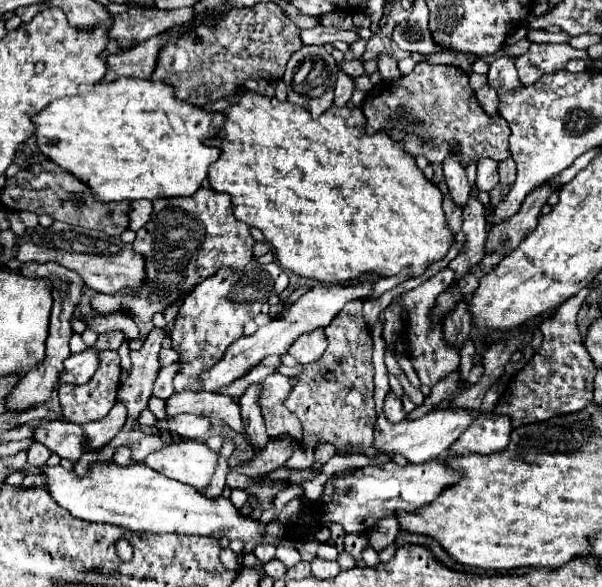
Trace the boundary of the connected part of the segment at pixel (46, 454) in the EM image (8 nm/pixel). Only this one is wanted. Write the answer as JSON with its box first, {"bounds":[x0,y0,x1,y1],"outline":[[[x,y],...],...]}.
{"bounds":[27,443,51,467],"outline":[[[33,443],[27,449],[27,453],[29,453],[29,465],[35,465],[35,467],[45,465],[45,461],[51,457],[51,449],[45,447],[45,445],[41,445],[41,443]]]}

